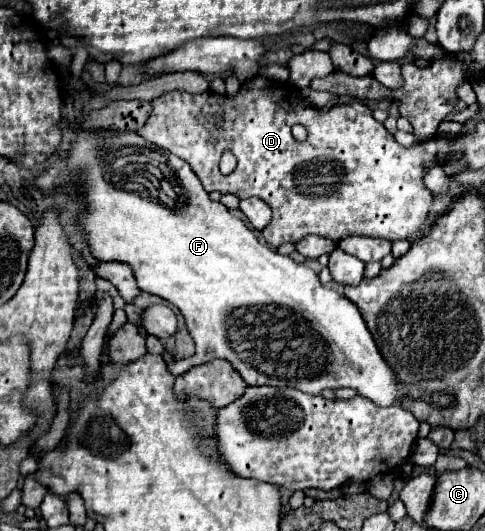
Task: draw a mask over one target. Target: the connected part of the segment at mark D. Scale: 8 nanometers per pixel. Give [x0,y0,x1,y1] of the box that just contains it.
[138,76,454,248]

